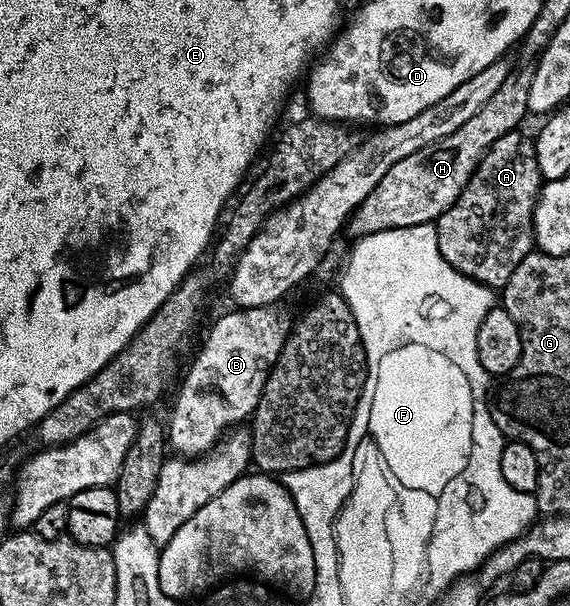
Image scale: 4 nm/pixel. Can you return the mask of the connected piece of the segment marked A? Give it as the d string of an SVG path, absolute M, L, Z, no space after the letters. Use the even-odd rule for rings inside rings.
M520 129L508 130L491 144L455 204L435 223L443 260L494 292L500 291L511 280L511 272L530 257L531 230L527 223L543 185L534 139L521 133ZM457 224L463 230L457 230Z

